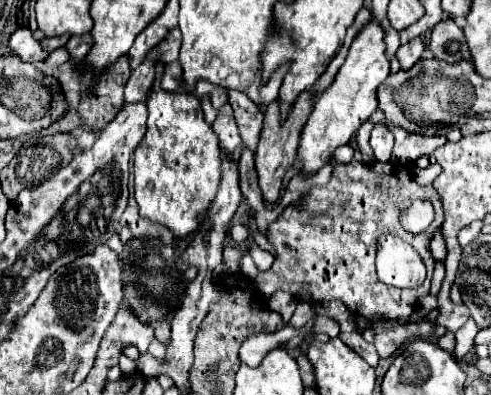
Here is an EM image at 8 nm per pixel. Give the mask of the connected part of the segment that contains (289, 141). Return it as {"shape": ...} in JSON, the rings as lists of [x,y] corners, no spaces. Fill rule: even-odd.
{"shape":[[[306,89],[306,91],[302,91],[302,95],[298,95],[298,99],[290,107],[290,113],[284,121],[280,121],[280,101],[278,99],[272,101],[264,113],[264,127],[262,127],[260,143],[256,149],[256,171],[258,171],[258,179],[260,179],[260,189],[262,189],[266,201],[278,201],[280,199],[282,177],[292,167],[302,123],[306,123],[312,107],[314,107],[314,91]]]}

